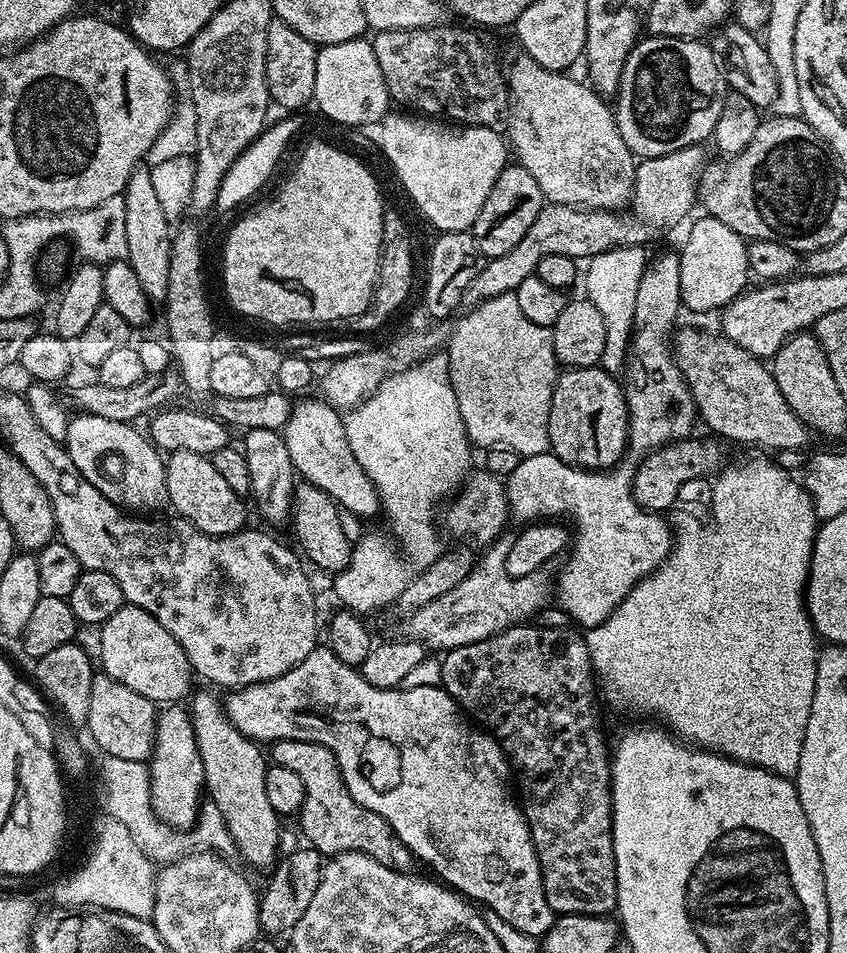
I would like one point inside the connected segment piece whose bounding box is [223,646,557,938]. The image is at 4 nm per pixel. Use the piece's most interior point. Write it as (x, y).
(412, 755)

